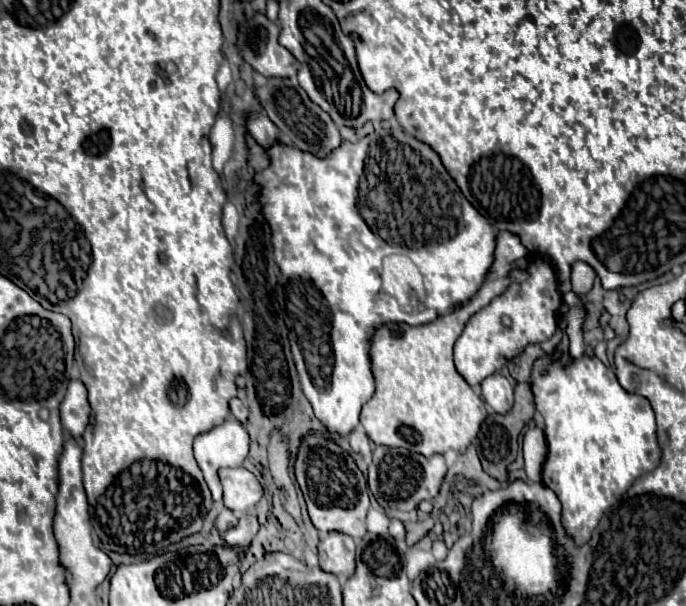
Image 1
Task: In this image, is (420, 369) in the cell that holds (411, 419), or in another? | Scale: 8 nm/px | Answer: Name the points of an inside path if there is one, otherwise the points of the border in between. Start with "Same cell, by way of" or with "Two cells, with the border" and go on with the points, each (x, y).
Same cell, by way of (422, 409)

